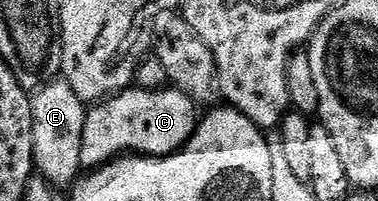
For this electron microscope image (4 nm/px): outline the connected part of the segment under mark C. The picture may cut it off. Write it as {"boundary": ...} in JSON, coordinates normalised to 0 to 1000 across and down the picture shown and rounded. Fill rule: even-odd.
{"boundary":[[[347,428],[331,458],[251,512],[228,562],[222,607],[222,687],[212,726],[212,806],[220,841],[257,846],[294,796],[315,791],[336,766],[373,766],[378,776],[450,776],[474,751],[513,667],[524,627],[529,557],[521,557],[519,507],[474,438],[437,428],[405,458],[397,438]]]}

